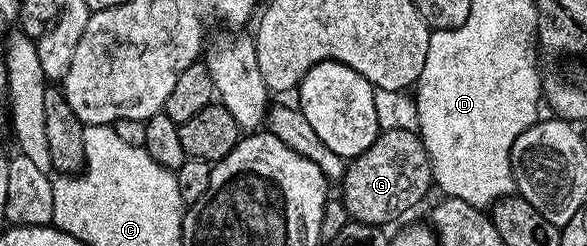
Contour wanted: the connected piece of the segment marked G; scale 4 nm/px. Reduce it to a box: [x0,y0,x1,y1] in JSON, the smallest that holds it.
[340,130,434,226]

